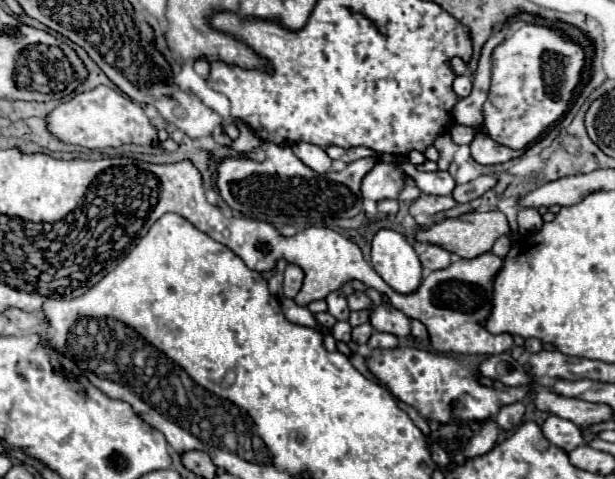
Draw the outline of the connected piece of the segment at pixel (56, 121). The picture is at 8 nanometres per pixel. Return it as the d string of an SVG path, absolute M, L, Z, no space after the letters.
M95 87L85 93L73 95L69 101L57 105L45 117L49 133L67 145L77 145L85 149L109 149L121 145L159 145L157 131L149 123L143 107L139 107L129 97L109 89L109 87Z

